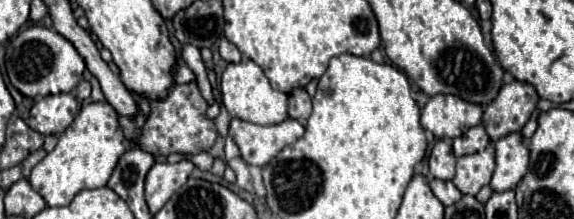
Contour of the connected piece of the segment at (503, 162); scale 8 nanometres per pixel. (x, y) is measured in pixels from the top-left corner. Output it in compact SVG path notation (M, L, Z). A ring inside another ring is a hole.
M510 133L494 143L496 147L496 171L492 175L492 191L510 191L526 175L528 169L528 147L520 133Z

